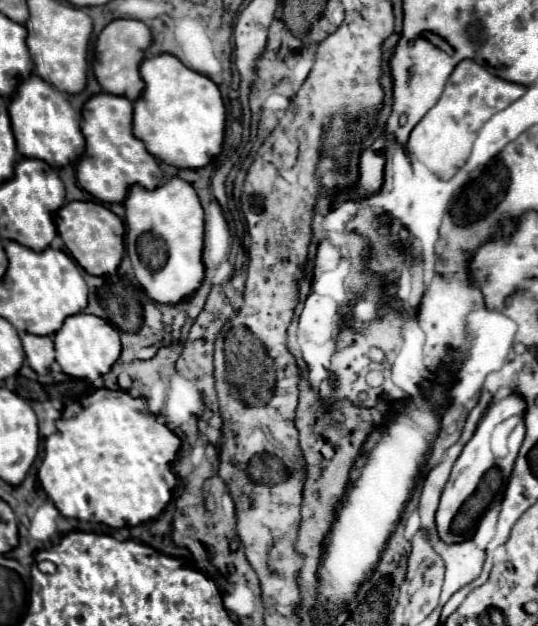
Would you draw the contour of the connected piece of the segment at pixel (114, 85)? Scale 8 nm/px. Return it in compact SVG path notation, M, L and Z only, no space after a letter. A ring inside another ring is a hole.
M116 19L116 21L108 23L102 29L102 33L98 35L94 63L92 63L92 71L94 71L94 77L100 83L100 87L106 93L126 97L128 89L130 89L130 69L132 69L132 101L134 101L144 89L144 81L140 77L138 67L144 59L144 49L148 49L148 45L150 45L150 29L142 21Z

